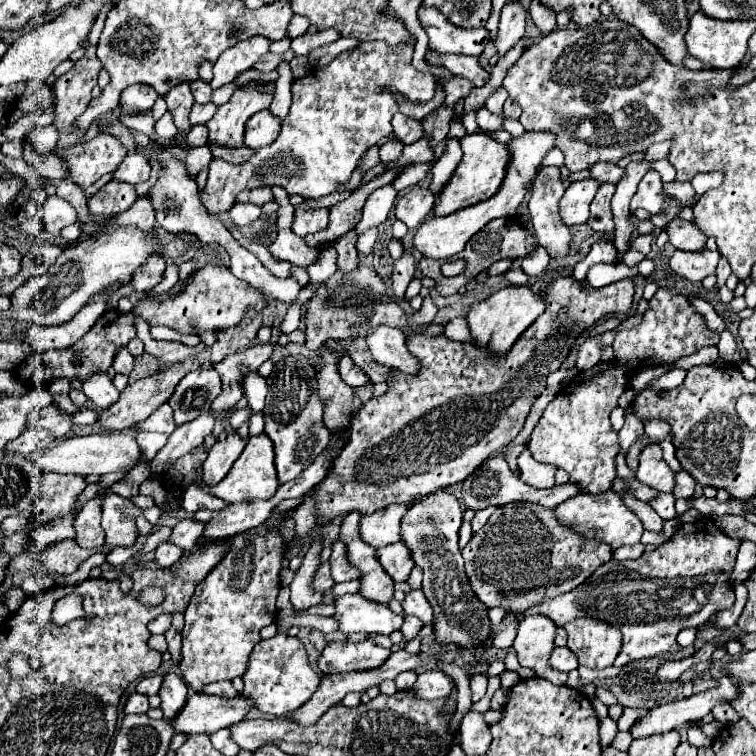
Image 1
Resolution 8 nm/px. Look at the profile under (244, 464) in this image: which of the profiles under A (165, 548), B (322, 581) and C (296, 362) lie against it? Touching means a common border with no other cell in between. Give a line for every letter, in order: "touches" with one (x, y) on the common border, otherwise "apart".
A: apart
B: apart
C: touches (274, 456)

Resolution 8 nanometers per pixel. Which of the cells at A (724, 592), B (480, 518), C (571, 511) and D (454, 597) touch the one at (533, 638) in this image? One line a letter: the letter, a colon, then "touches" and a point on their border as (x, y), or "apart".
A: touches (543, 616)
B: apart
C: apart
D: apart

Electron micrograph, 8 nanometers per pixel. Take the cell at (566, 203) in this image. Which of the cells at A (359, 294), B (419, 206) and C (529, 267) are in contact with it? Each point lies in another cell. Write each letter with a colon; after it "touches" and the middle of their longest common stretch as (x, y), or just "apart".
A: apart
B: apart
C: apart

